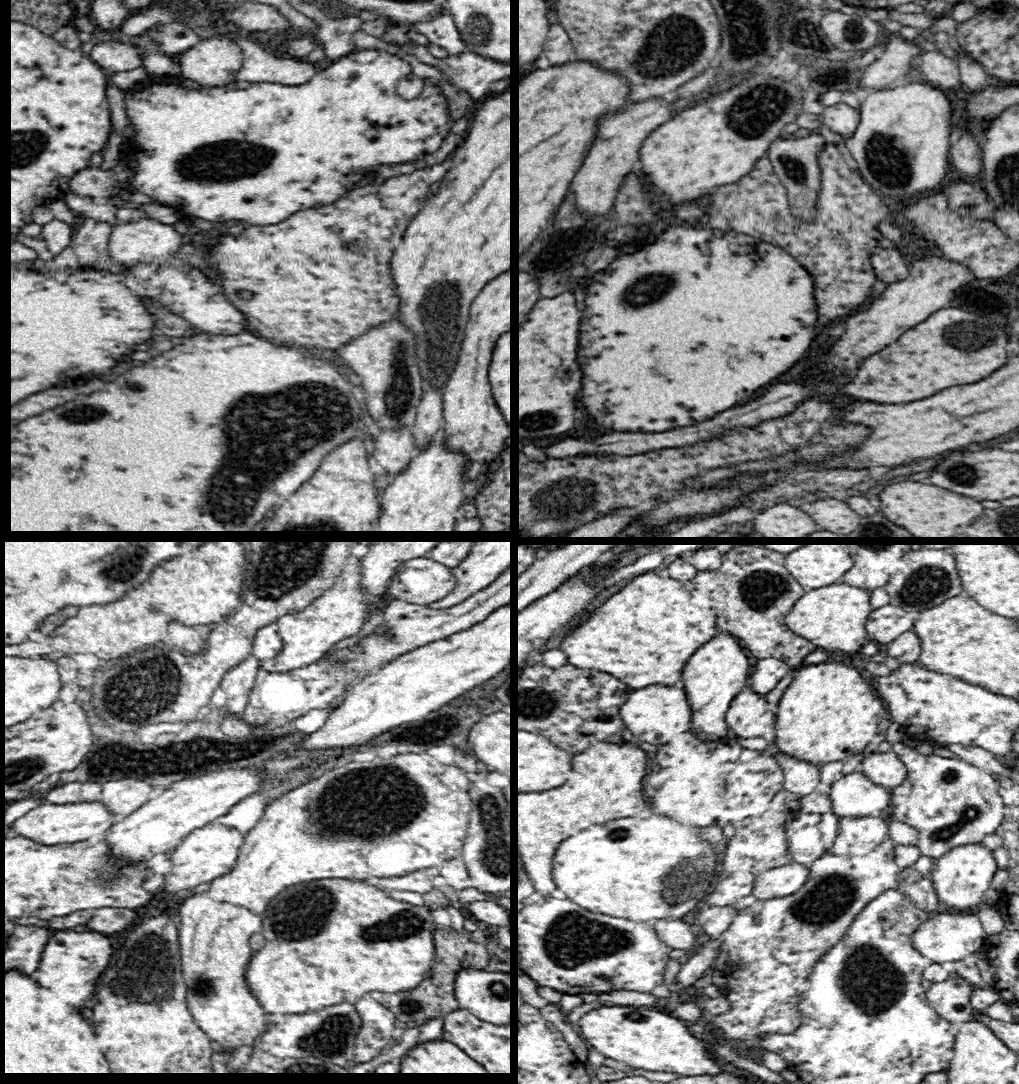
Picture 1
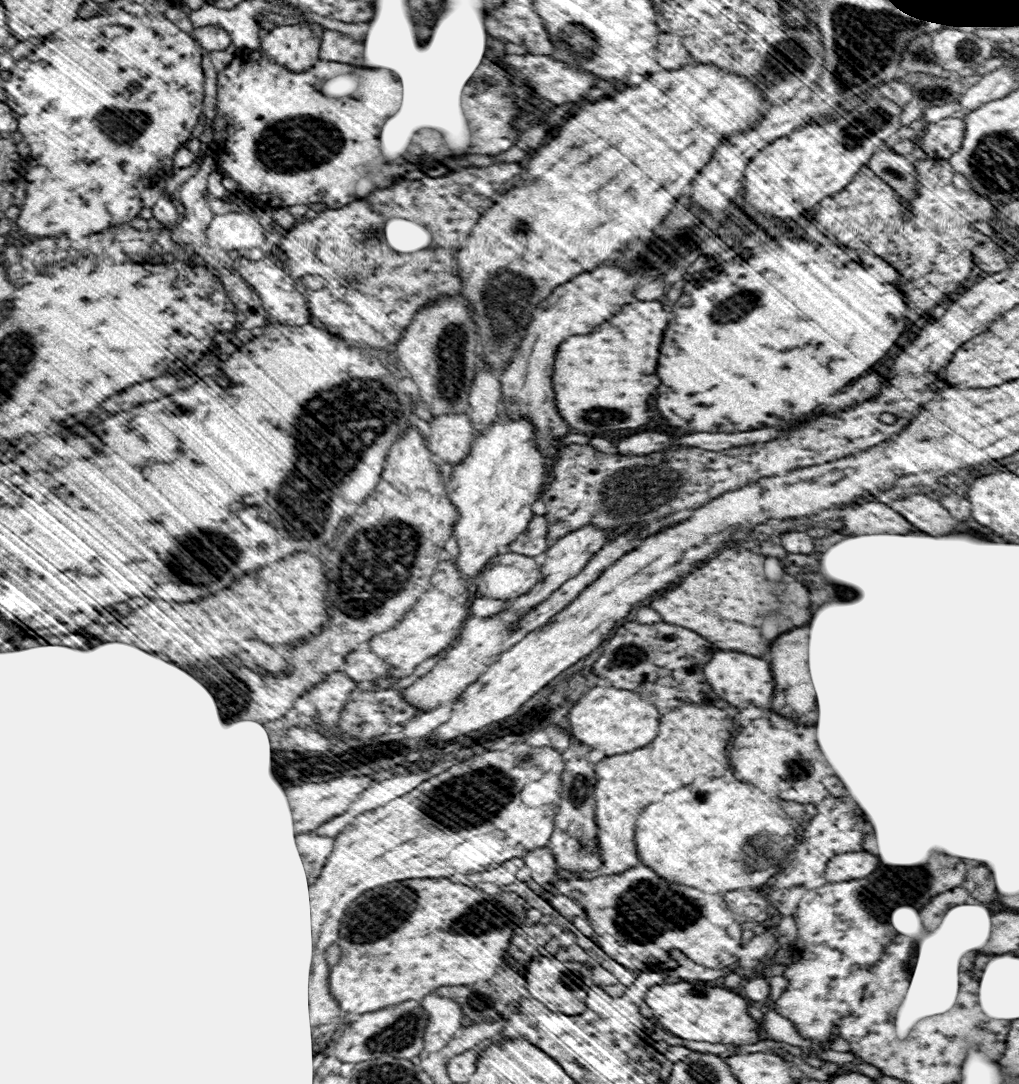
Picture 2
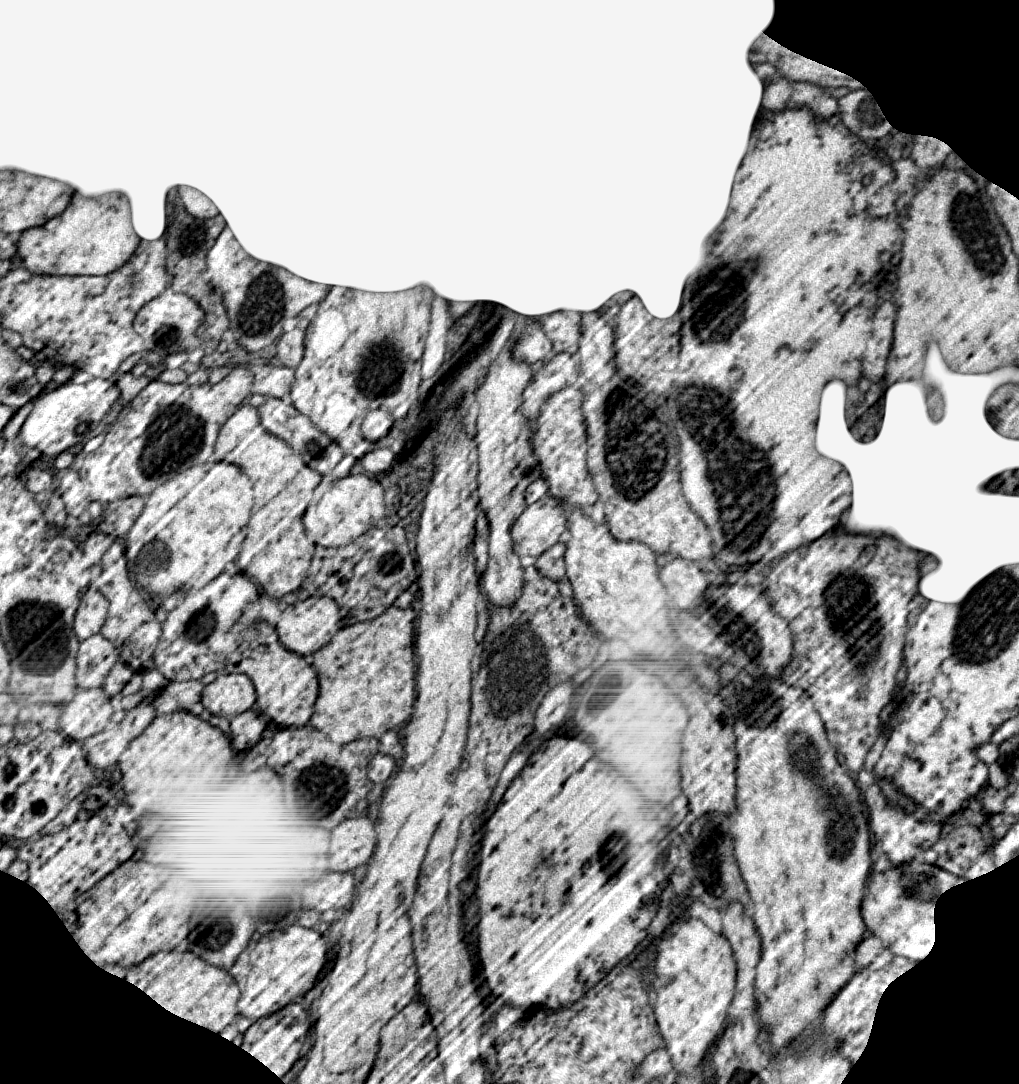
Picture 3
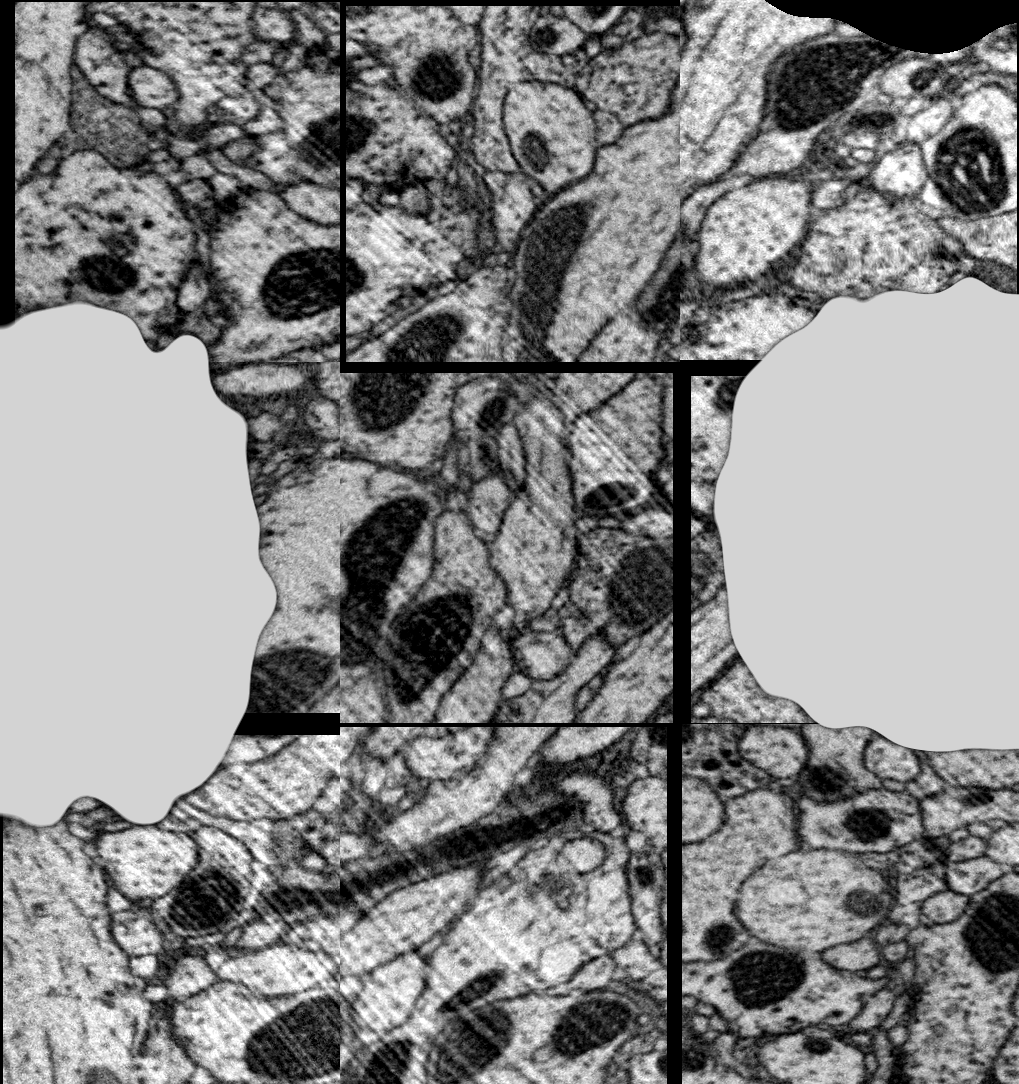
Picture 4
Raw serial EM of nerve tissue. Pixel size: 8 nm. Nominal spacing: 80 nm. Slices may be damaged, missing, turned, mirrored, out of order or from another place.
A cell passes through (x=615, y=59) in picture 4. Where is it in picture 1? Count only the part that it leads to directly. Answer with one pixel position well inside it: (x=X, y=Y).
(x=656, y=25)

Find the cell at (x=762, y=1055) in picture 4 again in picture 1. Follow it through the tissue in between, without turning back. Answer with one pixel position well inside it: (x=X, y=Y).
(x=648, y=1040)

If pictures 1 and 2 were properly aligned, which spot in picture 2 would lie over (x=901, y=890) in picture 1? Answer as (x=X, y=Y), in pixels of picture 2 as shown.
(x=969, y=887)

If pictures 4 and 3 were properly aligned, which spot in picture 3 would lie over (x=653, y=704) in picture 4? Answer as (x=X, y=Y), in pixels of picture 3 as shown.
(x=425, y=583)

